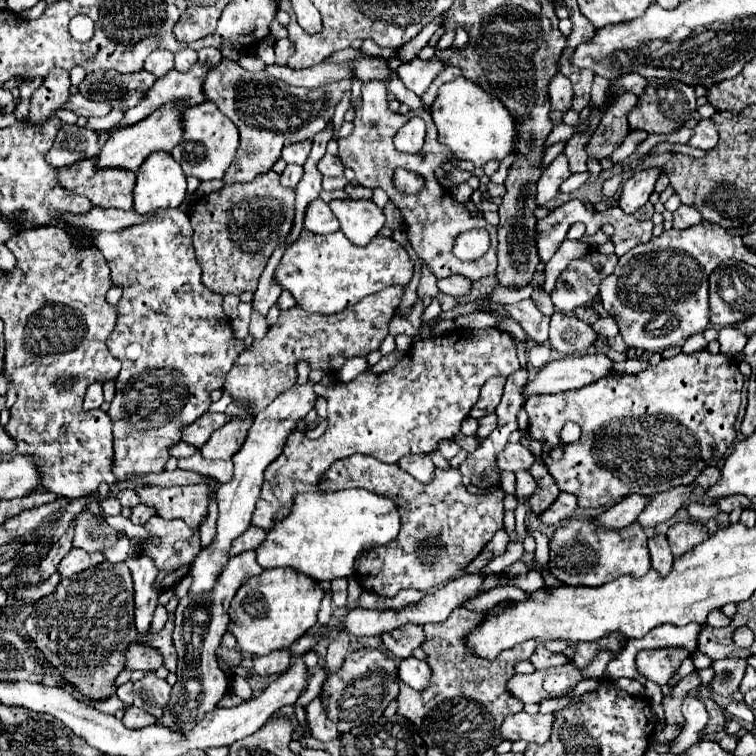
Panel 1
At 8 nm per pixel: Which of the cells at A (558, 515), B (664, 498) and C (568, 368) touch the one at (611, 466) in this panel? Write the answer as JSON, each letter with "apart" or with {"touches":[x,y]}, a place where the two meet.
{"A":{"touches":[574,495]},"B":{"touches":[671,488]},"C":{"touches":[569,390]}}

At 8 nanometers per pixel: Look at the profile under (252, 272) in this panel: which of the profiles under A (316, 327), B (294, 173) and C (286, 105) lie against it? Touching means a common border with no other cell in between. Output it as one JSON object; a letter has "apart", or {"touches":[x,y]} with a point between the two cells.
{"A":"apart","B":{"touches":[283,185]},"C":{"touches":[249,181]}}

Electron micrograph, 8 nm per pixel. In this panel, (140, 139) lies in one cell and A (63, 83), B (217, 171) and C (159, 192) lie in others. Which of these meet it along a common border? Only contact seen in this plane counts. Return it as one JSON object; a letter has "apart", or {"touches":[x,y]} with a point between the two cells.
{"A":"apart","B":{"touches":[181,130]},"C":{"touches":[149,155]}}

